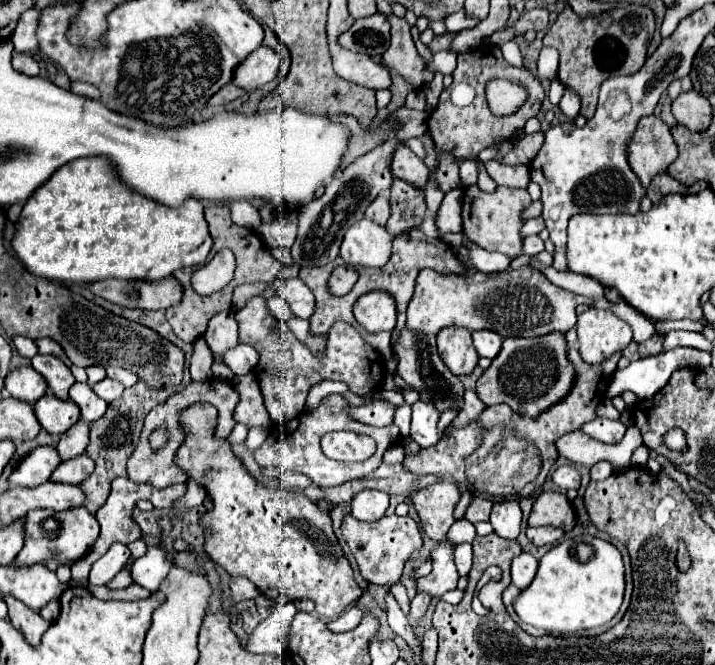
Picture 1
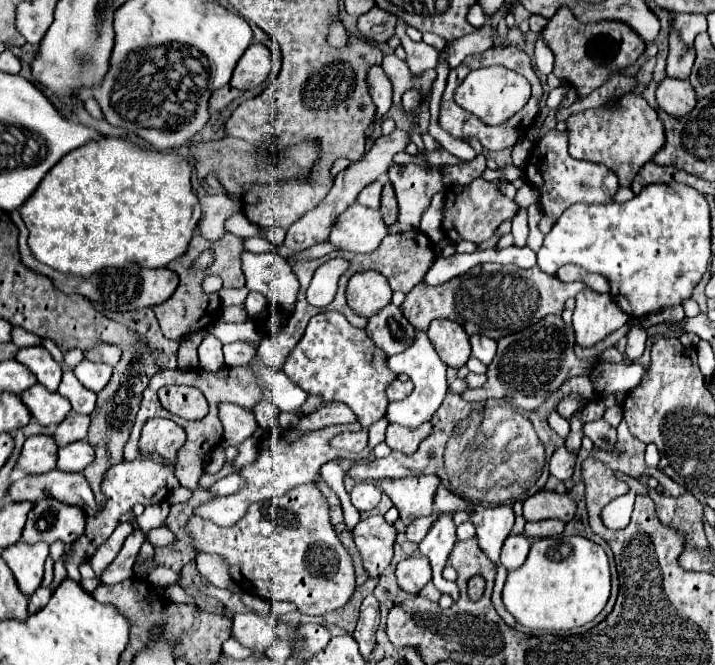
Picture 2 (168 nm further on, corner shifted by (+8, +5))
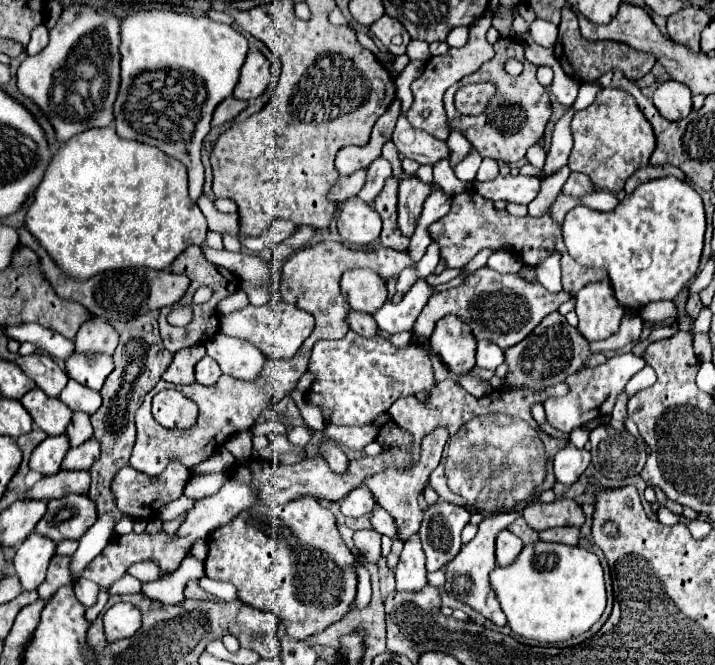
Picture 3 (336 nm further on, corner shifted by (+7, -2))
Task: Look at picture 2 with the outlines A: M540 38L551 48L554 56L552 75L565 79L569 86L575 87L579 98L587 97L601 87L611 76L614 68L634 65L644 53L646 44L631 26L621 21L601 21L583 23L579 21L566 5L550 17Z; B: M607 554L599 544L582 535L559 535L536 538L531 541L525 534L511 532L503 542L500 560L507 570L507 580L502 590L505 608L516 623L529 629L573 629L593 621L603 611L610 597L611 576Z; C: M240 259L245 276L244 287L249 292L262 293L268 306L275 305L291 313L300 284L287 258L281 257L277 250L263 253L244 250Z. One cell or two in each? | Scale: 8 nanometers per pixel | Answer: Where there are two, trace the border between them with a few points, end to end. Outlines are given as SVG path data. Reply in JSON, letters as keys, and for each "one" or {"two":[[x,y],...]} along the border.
{"A":"one","B":{"two":[[531,541],[522,563],[517,568],[508,570]]},"C":"one"}

